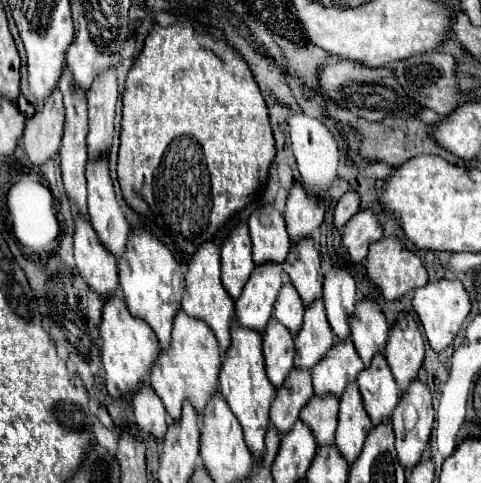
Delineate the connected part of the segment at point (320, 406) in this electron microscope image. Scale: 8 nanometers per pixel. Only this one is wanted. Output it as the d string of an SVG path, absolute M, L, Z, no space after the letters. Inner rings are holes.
M313 397L313 401L309 401L309 405L301 411L301 421L311 429L317 447L329 447L335 443L337 413L339 401L335 397Z

